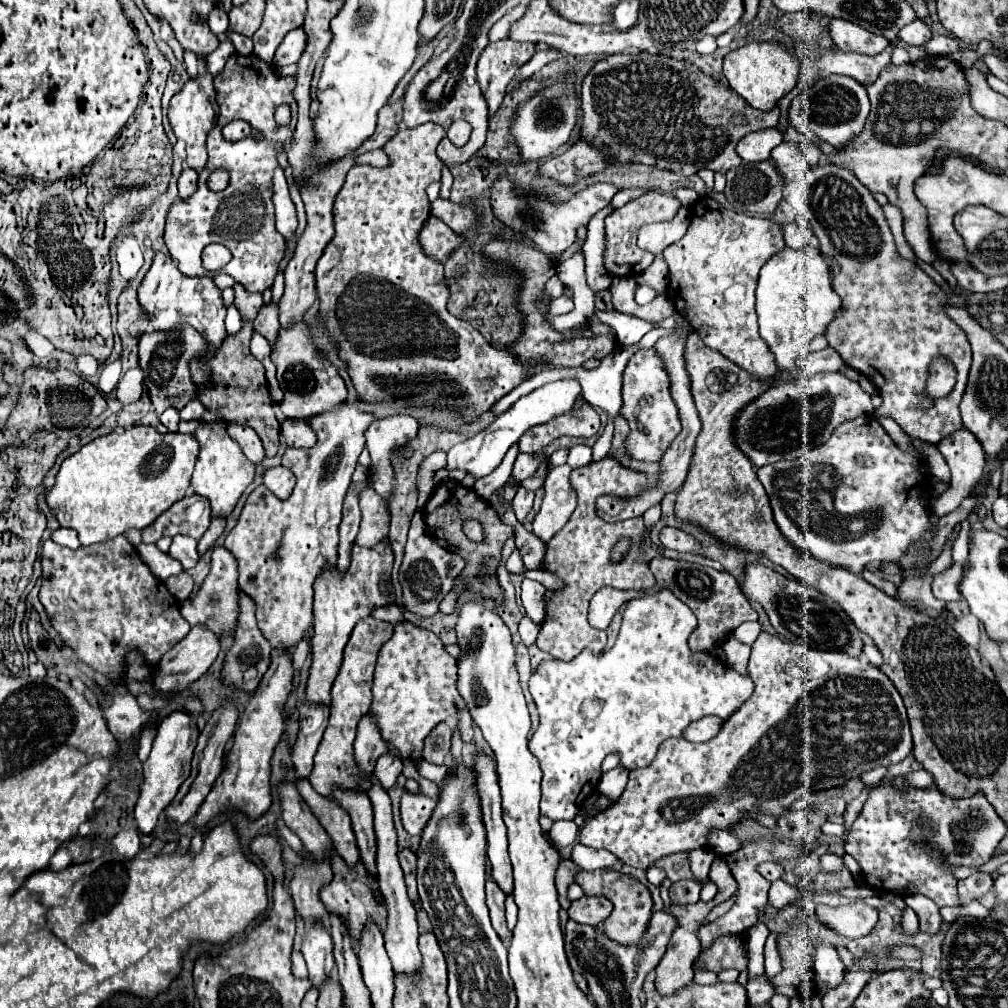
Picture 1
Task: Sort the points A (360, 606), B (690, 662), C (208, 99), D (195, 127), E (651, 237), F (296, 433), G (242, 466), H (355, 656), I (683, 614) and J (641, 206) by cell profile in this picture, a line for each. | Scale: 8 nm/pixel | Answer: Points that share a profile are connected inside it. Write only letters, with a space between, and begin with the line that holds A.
A
B I
C D
E
F
G
H
J

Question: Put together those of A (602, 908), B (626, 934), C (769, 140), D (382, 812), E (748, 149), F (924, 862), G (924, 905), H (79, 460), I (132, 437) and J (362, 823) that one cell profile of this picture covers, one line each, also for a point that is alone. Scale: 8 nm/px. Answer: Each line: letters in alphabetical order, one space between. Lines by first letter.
A
B
C E
D
F
G
H I
J

